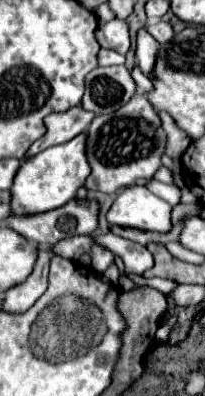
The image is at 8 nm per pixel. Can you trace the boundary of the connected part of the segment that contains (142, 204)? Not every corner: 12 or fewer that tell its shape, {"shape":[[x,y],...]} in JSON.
{"shape":[[147,187],[119,193],[107,221],[171,231],[171,205]]}

